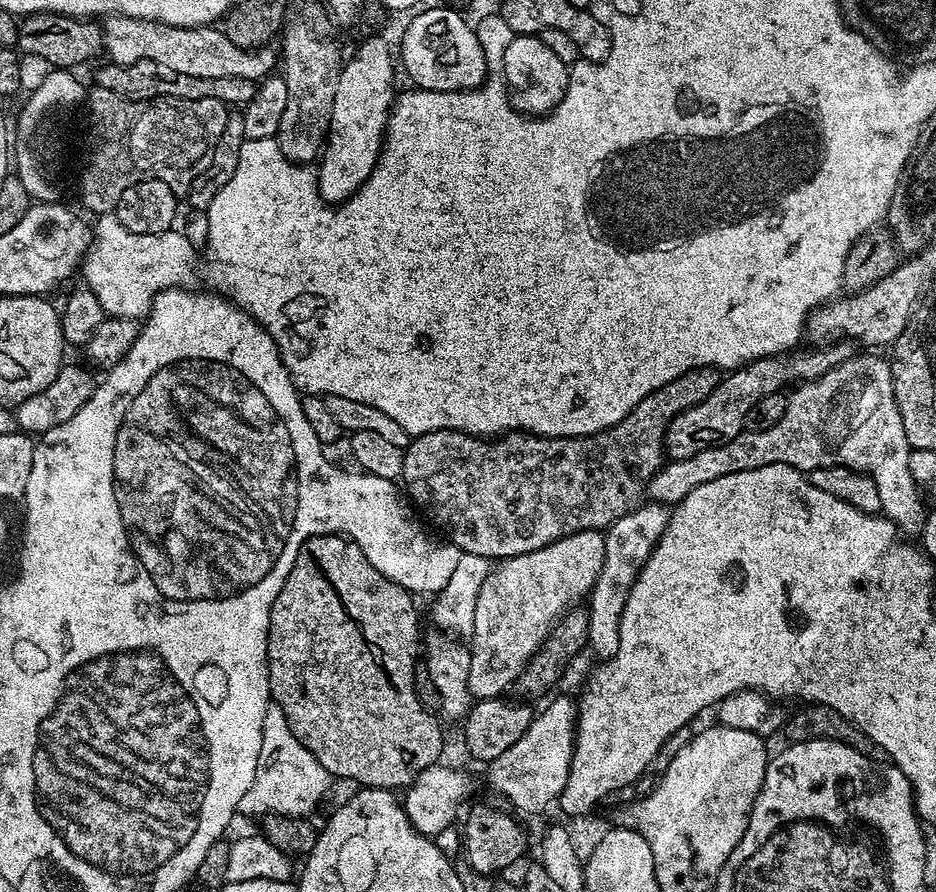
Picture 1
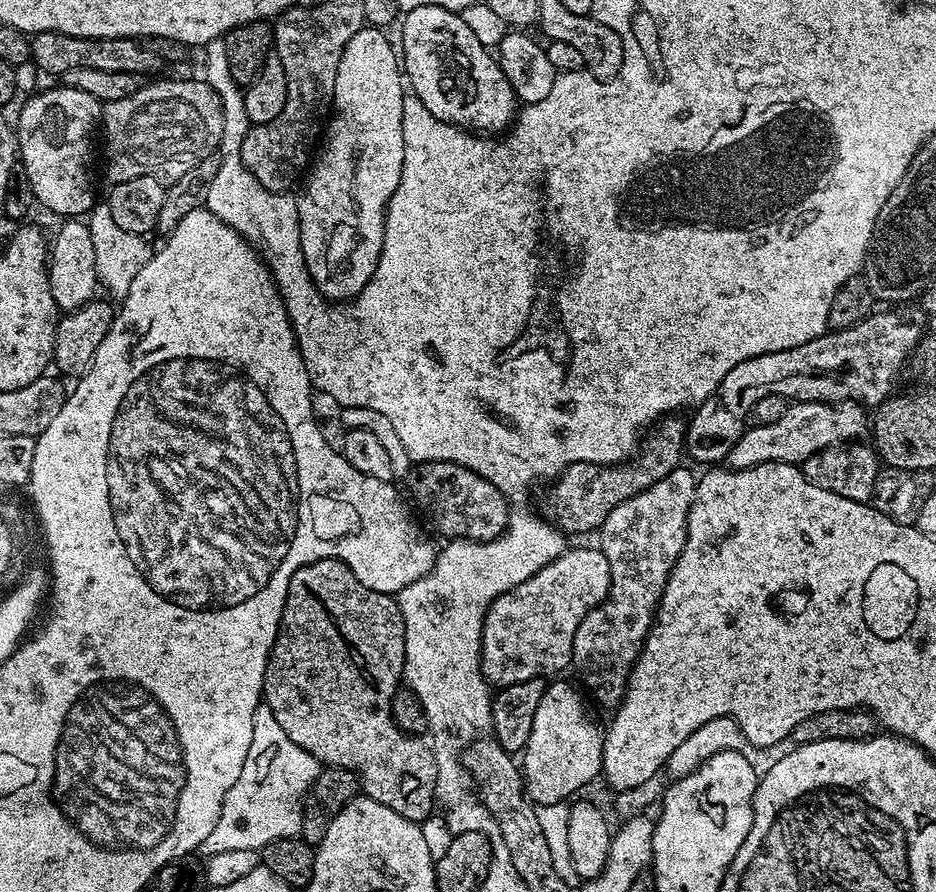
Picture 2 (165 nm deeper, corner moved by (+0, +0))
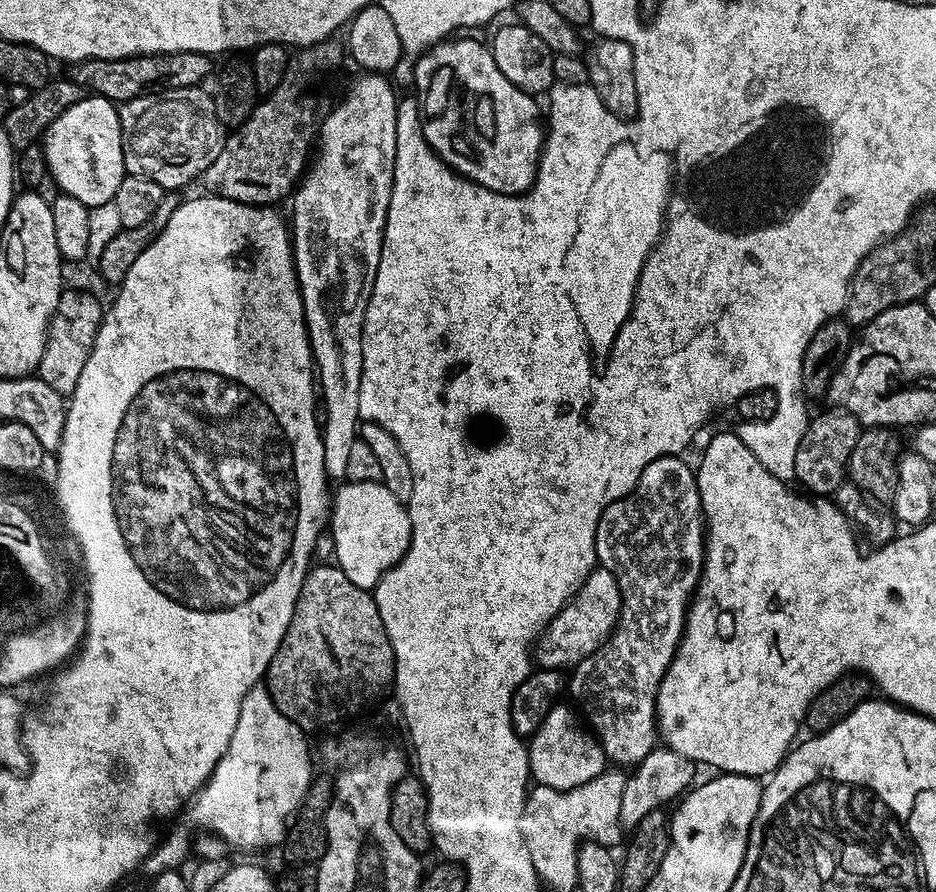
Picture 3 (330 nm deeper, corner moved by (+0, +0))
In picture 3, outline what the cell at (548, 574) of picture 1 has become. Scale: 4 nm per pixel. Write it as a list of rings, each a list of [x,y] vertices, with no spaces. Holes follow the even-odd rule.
[[[603,566],[592,569],[579,592],[568,605],[544,627],[544,633],[534,645],[534,660],[540,668],[571,670],[582,658],[590,658],[594,650],[614,630],[620,616],[620,591],[618,582],[610,570]],[[565,668],[565,669],[564,669]]]

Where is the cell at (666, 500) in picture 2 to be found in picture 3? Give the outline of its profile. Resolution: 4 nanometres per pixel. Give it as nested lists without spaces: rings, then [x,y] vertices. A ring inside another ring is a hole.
[[[663,456],[650,462],[650,466],[642,470],[636,489],[626,498],[606,506],[596,531],[596,559],[614,574],[618,582],[620,616],[616,619],[614,630],[600,643],[598,650],[594,650],[590,658],[582,658],[582,662],[571,669],[566,688],[580,703],[579,711],[588,715],[591,731],[604,747],[607,759],[616,766],[638,765],[646,754],[658,747],[658,690],[684,636],[688,605],[696,595],[700,571],[704,568],[704,511],[695,471],[691,467],[688,469],[682,461],[680,456]]]

